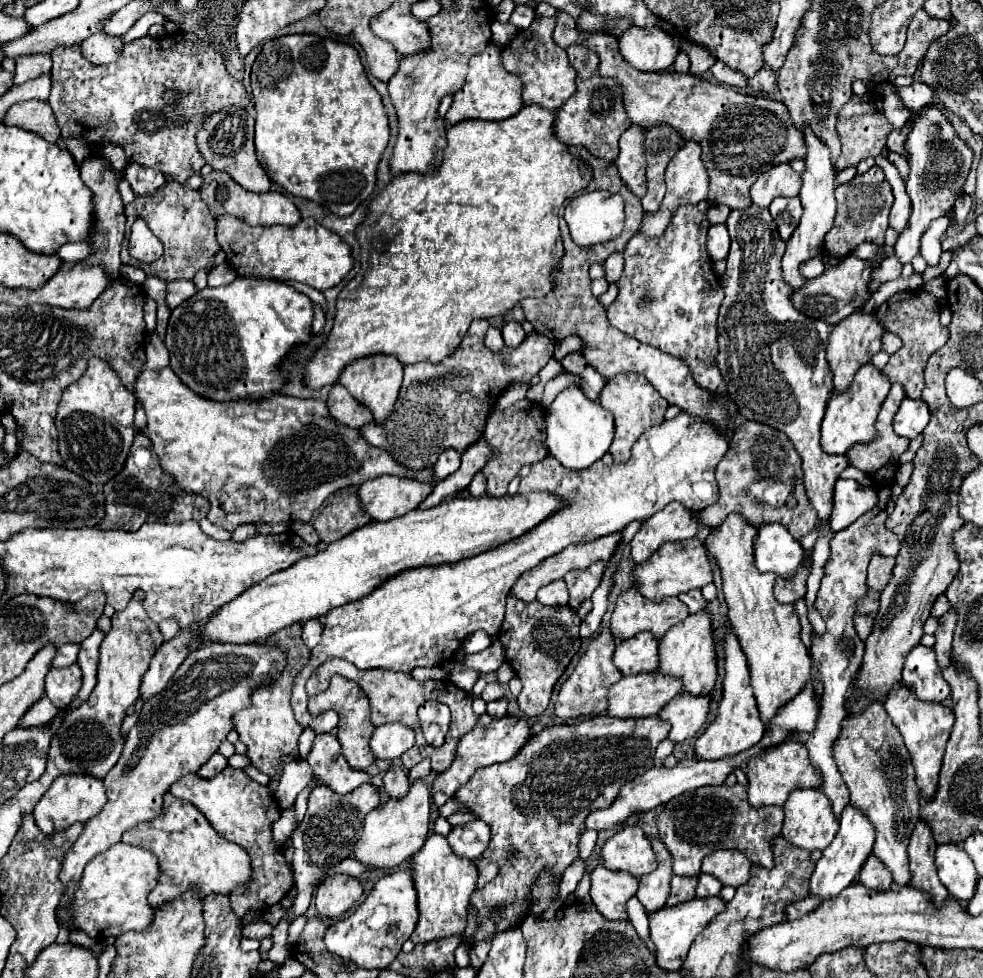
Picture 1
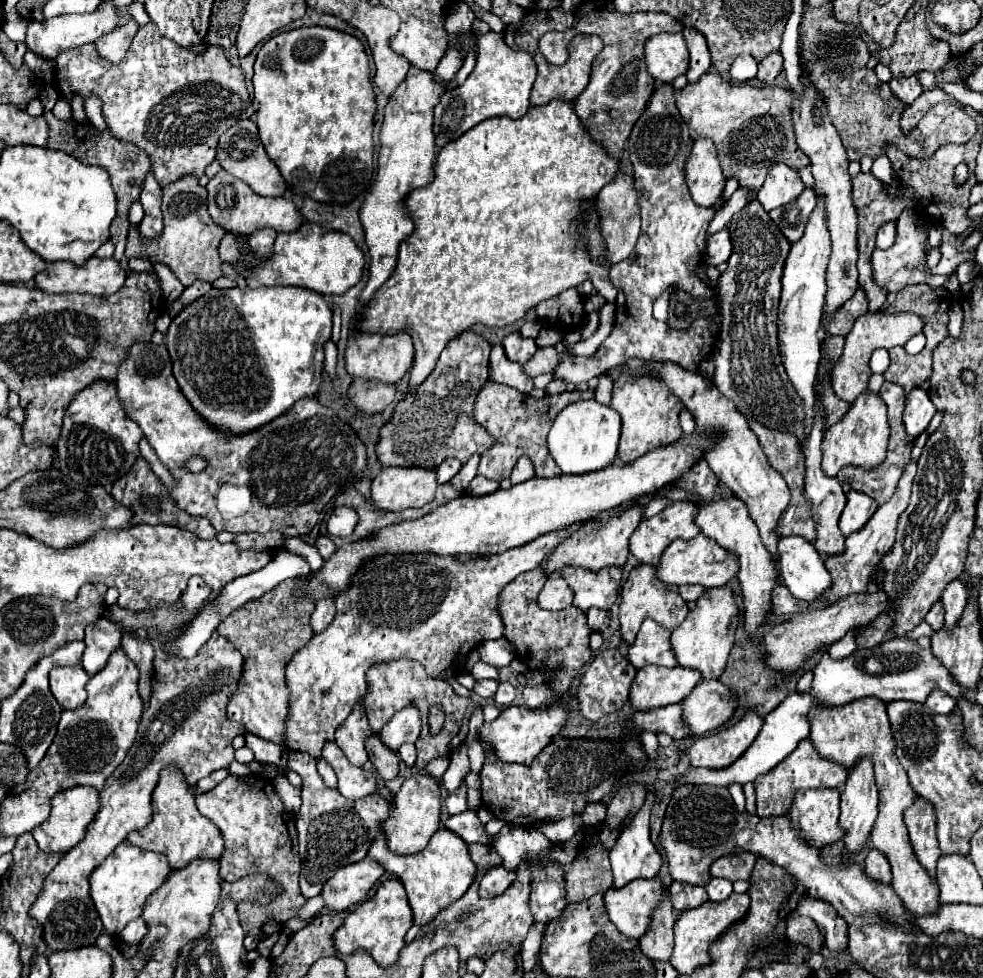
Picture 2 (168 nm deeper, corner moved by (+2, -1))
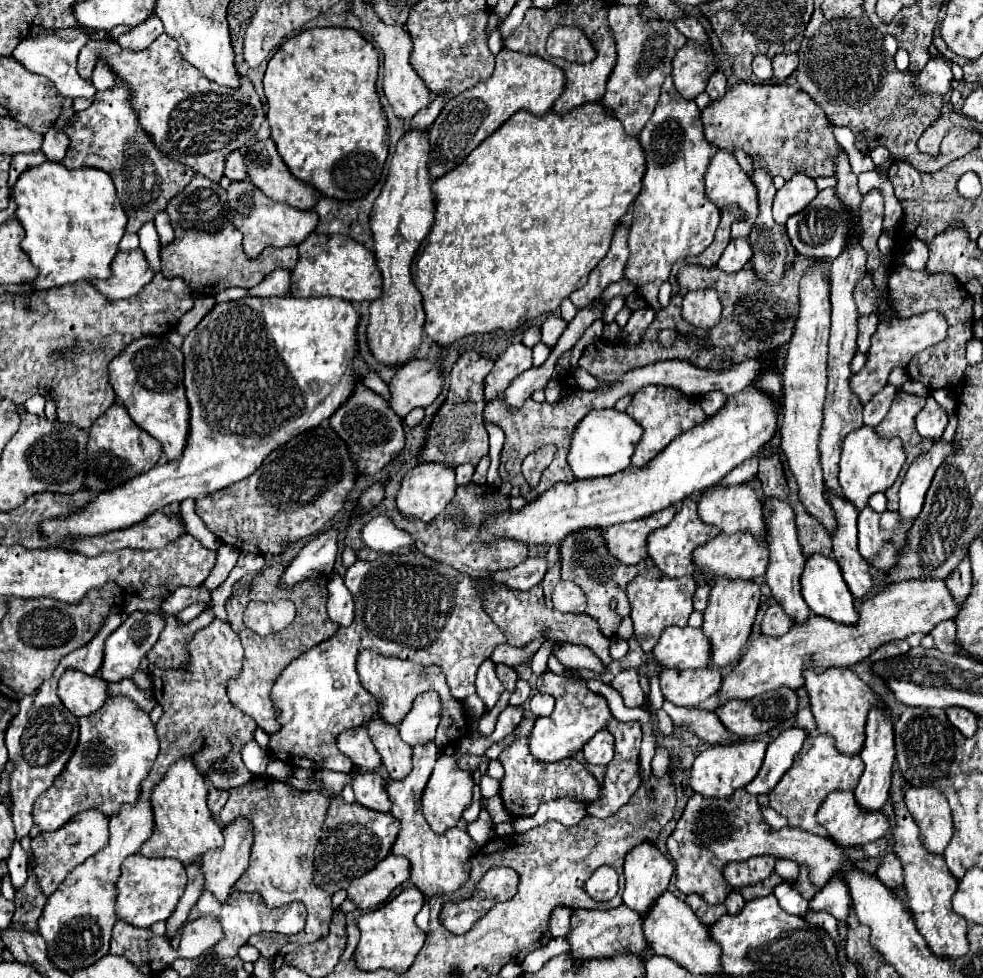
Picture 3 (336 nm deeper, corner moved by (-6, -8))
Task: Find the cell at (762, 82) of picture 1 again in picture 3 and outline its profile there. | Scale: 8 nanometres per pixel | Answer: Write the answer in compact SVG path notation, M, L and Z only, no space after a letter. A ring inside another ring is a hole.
M778 54L772 58L772 70L778 82L784 82L796 70L796 66L798 66L796 54Z

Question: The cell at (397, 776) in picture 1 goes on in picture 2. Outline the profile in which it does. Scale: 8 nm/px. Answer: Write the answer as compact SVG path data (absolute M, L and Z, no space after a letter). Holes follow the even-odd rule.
M372 735L366 739L366 749L370 755L372 765L376 767L378 775L384 781L390 781L398 775L398 755L392 749L386 749L386 745L382 745L382 739L378 735Z

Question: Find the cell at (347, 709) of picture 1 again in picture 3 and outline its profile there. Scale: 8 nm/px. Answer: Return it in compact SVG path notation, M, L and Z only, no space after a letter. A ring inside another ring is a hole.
M364 726L342 732L338 736L338 750L342 750L354 762L354 766L366 772L374 772L380 766L380 756L370 742L368 730Z

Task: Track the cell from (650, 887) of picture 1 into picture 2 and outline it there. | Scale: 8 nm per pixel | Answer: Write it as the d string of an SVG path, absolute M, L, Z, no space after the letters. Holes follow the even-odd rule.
M670 895L662 897L662 905L654 911L648 933L640 939L640 949L650 961L670 961L674 949L674 913L672 913Z

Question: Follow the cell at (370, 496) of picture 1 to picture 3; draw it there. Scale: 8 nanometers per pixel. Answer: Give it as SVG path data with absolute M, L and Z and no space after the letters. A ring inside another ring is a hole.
M434 462L418 464L412 470L408 470L406 476L402 478L402 486L400 486L398 496L396 496L396 506L406 516L430 522L448 506L448 502L454 498L454 492L456 492L454 468L448 468L442 464L438 466Z

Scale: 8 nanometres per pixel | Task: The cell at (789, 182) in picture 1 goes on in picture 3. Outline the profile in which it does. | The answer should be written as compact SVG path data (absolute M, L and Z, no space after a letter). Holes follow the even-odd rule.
M802 172L794 174L790 180L786 180L786 184L774 196L774 204L772 204L774 220L778 224L786 224L786 220L792 214L800 212L802 208L806 208L816 198L816 194L818 190L810 176Z

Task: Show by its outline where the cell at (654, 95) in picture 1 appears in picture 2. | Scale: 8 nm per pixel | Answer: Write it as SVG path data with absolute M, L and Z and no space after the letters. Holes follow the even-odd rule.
M706 73L698 83L676 91L676 105L690 127L690 137L712 139L718 147L724 175L728 179L736 177L742 187L750 187L754 197L774 163L786 163L794 169L810 165L810 159L798 149L794 137L792 97L794 93L790 89L778 85L754 87L750 83L732 83L720 75Z

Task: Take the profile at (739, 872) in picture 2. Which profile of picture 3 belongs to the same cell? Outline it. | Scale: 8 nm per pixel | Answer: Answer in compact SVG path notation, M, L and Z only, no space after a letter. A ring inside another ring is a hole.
M760 856L760 858L750 858L744 862L730 862L724 868L724 878L732 888L742 888L750 884L758 884L766 880L774 872L774 856Z

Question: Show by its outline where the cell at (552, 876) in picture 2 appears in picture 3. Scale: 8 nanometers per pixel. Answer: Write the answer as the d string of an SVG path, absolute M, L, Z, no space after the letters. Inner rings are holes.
M556 906L550 916L550 934L552 936L566 936L570 932L570 914L572 908L568 906Z

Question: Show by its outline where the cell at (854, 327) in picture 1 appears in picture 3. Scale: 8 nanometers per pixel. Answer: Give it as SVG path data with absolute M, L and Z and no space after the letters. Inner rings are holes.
M924 312L912 318L882 318L874 336L872 336L872 346L866 352L866 364L858 374L852 374L850 378L850 390L866 404L876 392L880 392L886 386L886 378L892 368L900 366L906 368L910 358L946 338L948 324L938 312Z

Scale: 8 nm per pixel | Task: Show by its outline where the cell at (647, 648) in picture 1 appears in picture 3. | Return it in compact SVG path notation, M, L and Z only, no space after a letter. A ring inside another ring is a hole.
M668 626L662 630L652 656L660 668L696 670L710 662L710 642L700 628Z

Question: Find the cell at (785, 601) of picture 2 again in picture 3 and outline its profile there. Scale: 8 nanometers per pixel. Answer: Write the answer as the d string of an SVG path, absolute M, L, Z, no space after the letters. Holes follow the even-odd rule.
M772 604L762 620L762 632L770 636L784 636L794 626L794 620L784 612L780 604Z

